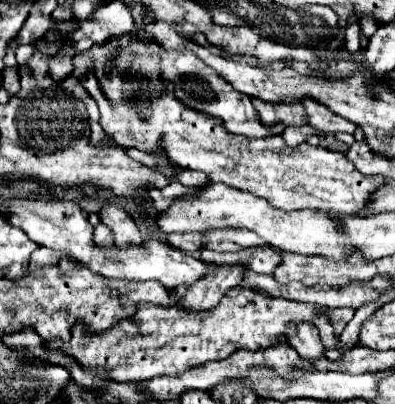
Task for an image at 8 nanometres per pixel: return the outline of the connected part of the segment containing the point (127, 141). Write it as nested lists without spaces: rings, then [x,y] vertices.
[[[89,68],[83,76],[83,88],[89,92],[89,96],[97,102],[101,118],[99,124],[105,130],[107,136],[111,136],[111,140],[123,148],[137,148],[141,152],[151,152],[151,154],[159,154],[159,150],[165,154],[165,158],[179,166],[179,168],[187,168],[187,170],[199,170],[207,176],[207,180],[213,182],[221,182],[245,192],[251,192],[255,196],[265,198],[273,208],[279,210],[293,211],[302,209],[316,210],[339,210],[339,212],[347,212],[347,214],[357,214],[361,212],[361,208],[365,206],[365,202],[369,200],[369,196],[375,192],[377,188],[377,176],[365,176],[361,172],[357,172],[357,168],[339,152],[321,148],[321,146],[309,146],[309,144],[301,144],[297,148],[289,148],[285,146],[281,136],[271,136],[271,138],[243,138],[243,136],[235,136],[231,132],[227,132],[227,128],[223,128],[223,122],[219,118],[213,116],[205,116],[201,112],[195,112],[193,108],[187,108],[183,102],[179,102],[179,98],[175,96],[175,92],[171,92],[171,88],[163,82],[163,90],[157,92],[153,90],[153,98],[141,106],[141,104],[111,104],[107,100],[107,96],[103,94],[101,86],[99,86],[99,76],[95,68]]]

